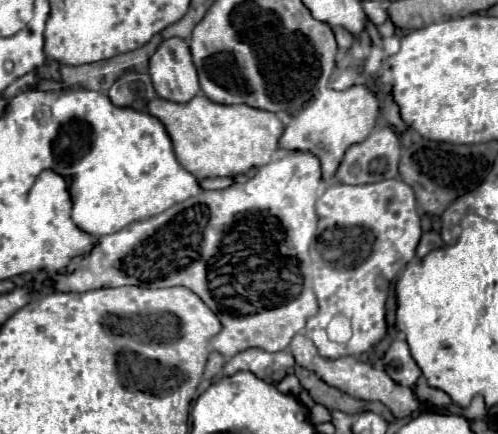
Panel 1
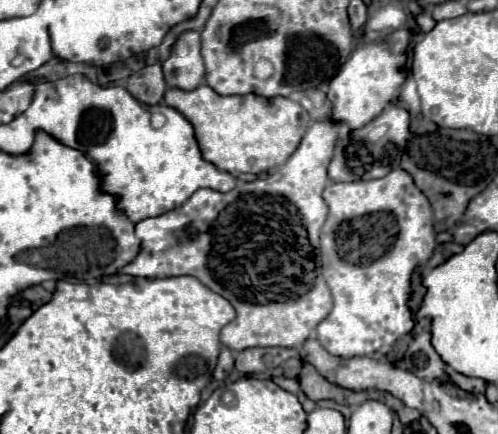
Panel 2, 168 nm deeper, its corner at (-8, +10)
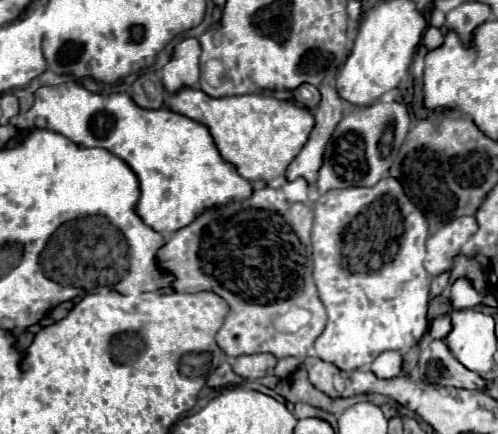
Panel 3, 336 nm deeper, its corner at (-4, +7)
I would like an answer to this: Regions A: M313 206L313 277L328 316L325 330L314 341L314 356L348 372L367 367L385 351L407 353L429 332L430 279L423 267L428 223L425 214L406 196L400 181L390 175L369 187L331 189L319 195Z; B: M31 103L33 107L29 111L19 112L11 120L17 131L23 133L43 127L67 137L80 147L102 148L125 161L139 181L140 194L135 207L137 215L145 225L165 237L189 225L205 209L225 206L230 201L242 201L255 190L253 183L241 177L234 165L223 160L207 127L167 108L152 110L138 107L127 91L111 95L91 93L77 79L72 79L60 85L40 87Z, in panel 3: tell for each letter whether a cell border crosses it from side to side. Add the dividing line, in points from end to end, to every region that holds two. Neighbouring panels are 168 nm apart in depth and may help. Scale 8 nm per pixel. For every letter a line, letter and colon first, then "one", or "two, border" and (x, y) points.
A: one
B: one

